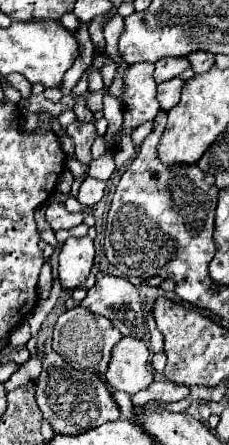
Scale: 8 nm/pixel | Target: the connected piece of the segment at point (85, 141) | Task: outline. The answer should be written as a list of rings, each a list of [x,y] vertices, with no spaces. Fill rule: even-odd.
[[[75,121],[67,127],[67,135],[73,137],[75,141],[75,157],[81,161],[81,163],[89,163],[91,157],[89,157],[89,149],[91,149],[91,143],[95,141],[97,133],[95,133],[95,121],[89,121],[89,123],[83,123],[83,121]]]

